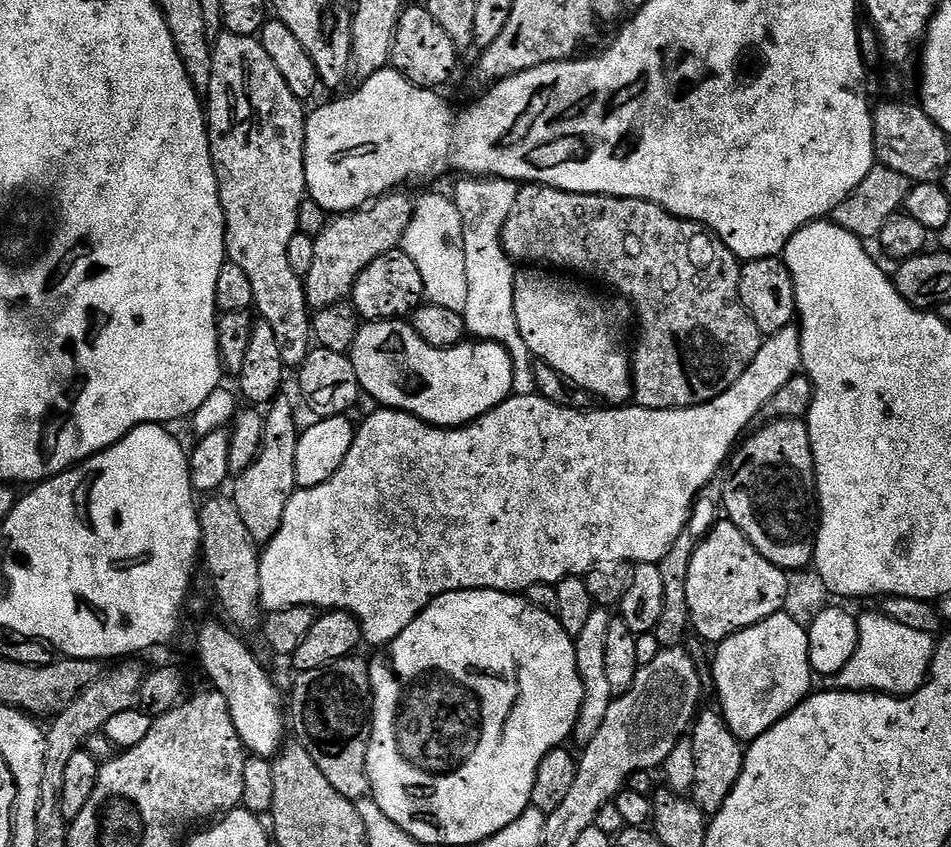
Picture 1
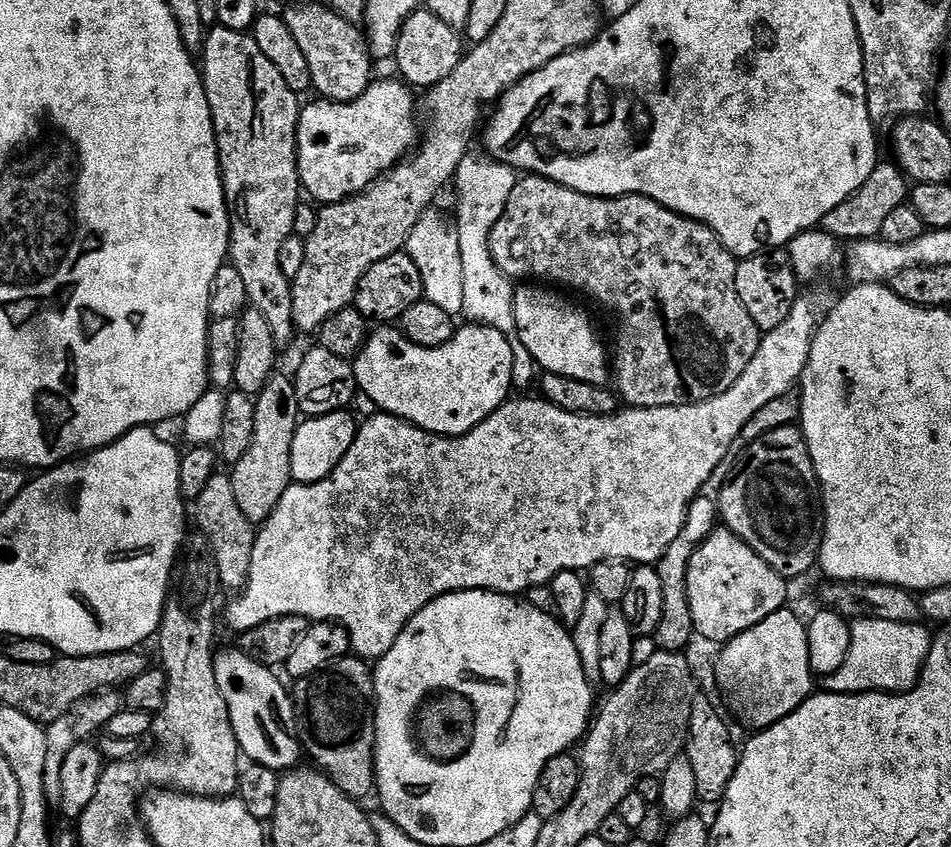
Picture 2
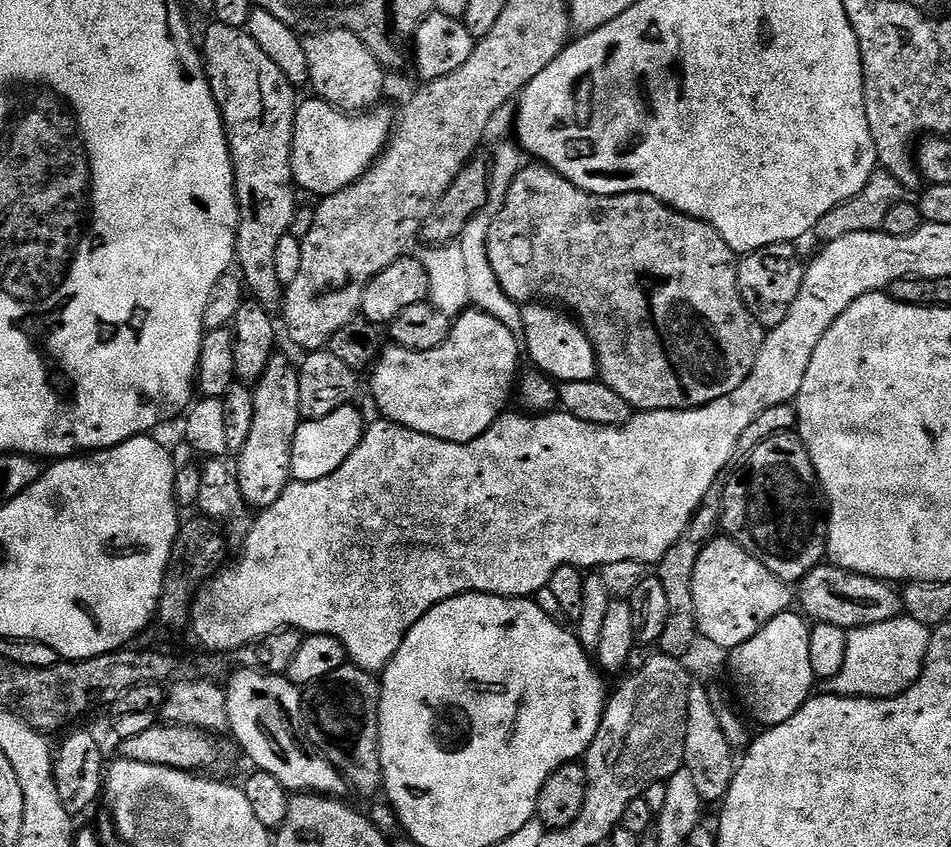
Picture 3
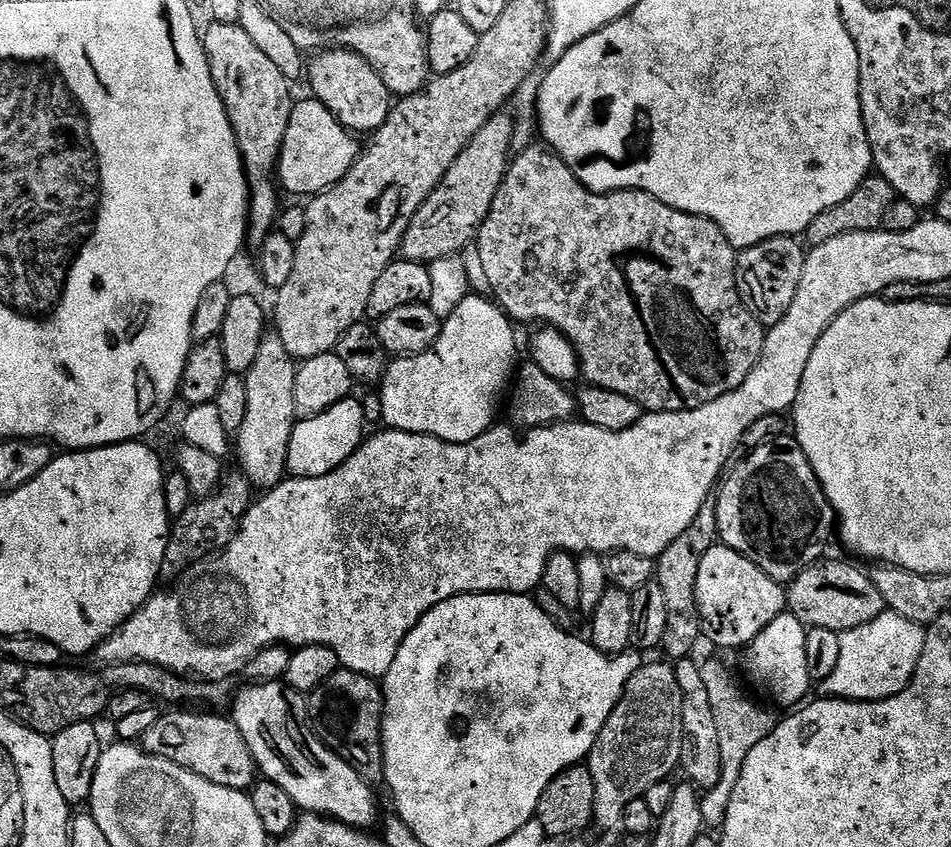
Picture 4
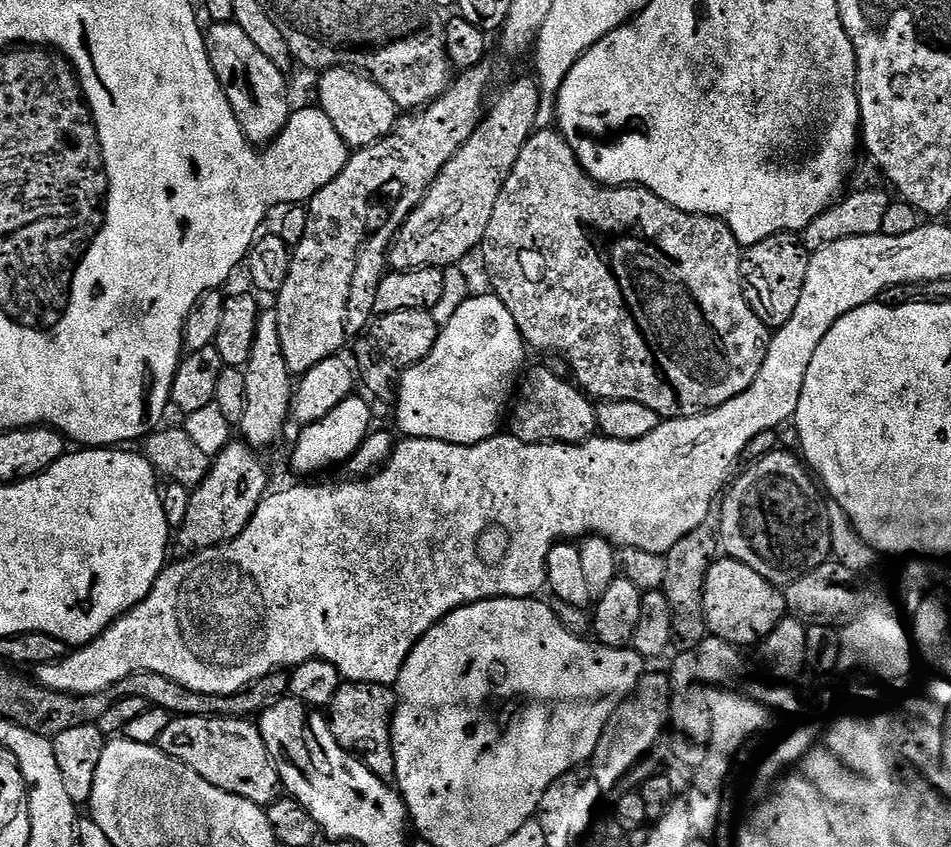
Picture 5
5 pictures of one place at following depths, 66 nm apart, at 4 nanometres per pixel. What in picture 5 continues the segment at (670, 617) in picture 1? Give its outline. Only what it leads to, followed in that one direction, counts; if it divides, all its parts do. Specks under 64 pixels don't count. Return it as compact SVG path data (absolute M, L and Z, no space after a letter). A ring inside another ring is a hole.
M697 526L671 548L664 556L664 583L662 591L672 611L672 639L680 650L695 650L709 635L708 623L704 617L704 578L708 565L714 559L718 540L708 528Z

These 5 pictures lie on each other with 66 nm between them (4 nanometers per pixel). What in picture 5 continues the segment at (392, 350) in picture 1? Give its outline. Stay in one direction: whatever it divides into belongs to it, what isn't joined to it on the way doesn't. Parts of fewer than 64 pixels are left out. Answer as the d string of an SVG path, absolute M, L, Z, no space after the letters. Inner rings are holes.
M495 294L487 295L469 295L454 310L453 317L439 329L430 354L416 364L407 365L399 373L394 419L405 437L441 440L451 444L477 444L497 435L496 423L499 420L501 423L502 413L513 395L518 373L525 367L526 345L510 310L506 310L504 303Z

